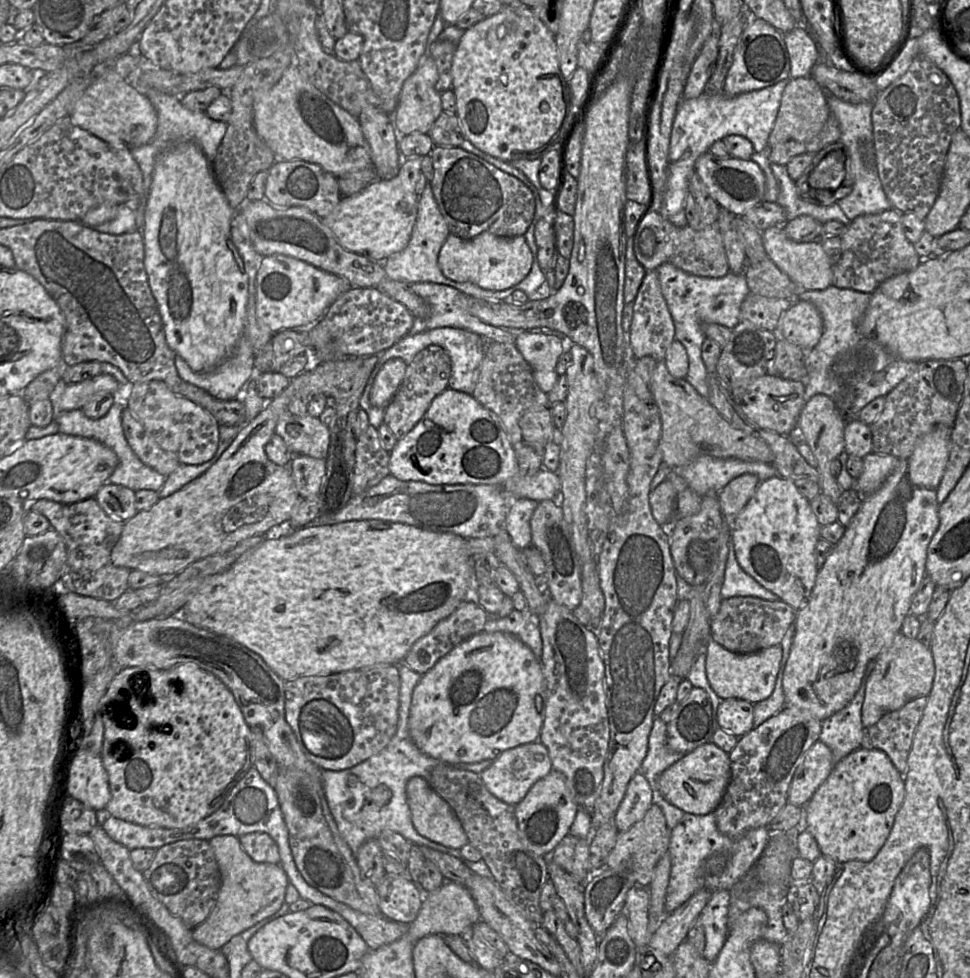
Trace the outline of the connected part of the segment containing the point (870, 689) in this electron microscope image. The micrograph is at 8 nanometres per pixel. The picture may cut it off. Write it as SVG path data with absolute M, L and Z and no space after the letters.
M897 633L892 642L877 656L865 684L861 707L861 721L870 727L885 714L898 710L909 701L928 696L934 679L935 667L931 650L916 638Z

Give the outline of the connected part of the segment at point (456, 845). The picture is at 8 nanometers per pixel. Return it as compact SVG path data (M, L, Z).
M420 776L410 778L406 786L406 795L413 826L420 835L457 850L469 843L459 819L449 804L433 790L426 779Z

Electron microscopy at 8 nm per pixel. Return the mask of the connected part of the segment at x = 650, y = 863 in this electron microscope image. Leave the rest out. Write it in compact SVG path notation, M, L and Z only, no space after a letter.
M652 804L645 816L626 831L618 831L616 843L610 852L606 864L615 869L623 862L632 862L636 885L648 887L653 880L657 863L668 852L671 831L667 827L665 816L656 804Z

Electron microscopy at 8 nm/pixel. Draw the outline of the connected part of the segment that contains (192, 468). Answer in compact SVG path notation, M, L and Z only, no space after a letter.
M229 440L220 442L215 455L207 462L199 465L182 464L177 470L166 476L163 487L158 491L159 498L170 496L203 474L220 458L223 452L230 446L231 442Z

